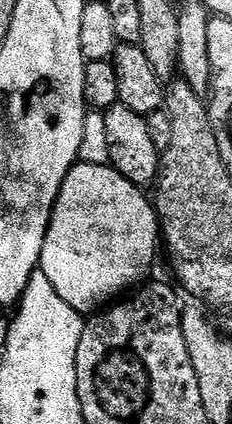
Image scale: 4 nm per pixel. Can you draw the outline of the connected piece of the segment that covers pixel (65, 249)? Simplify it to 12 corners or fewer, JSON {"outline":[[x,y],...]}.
{"outline":[[74,165],[39,268],[82,316],[159,254],[154,203]]}

